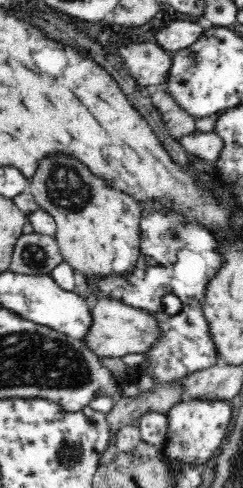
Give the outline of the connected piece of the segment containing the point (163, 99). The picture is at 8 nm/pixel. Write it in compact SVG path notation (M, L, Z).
M158 88L157 92L153 92L151 102L155 104L155 108L159 108L163 122L165 122L169 134L175 138L175 141L178 142L185 134L195 132L196 118L181 108L167 89Z

